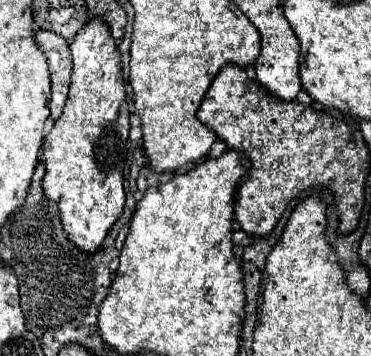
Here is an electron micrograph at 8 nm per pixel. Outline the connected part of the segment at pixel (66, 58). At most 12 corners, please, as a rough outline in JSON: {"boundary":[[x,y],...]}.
{"boundary":[[51,30],[35,38],[49,62],[51,118],[63,112],[71,86],[69,42]]}

